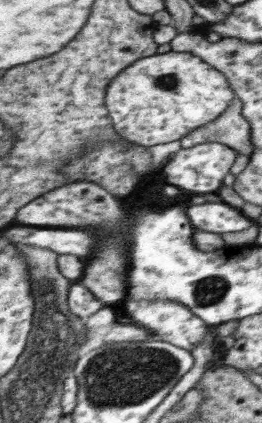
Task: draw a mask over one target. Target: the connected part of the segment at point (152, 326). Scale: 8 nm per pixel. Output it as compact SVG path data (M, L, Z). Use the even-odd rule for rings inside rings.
M133 300L125 304L125 312L129 314L129 318L133 320L135 326L145 328L149 334L153 332L153 336L157 341L165 341L166 343L177 345L179 348L191 352L200 343L207 326L204 321L198 319L189 308L185 308L183 304L175 304L175 302L165 302L165 300Z

